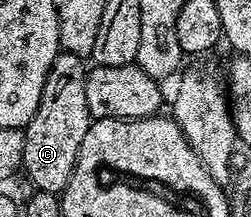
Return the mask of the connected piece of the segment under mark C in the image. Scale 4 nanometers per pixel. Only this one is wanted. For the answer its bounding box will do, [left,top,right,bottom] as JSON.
[21,52,93,195]

